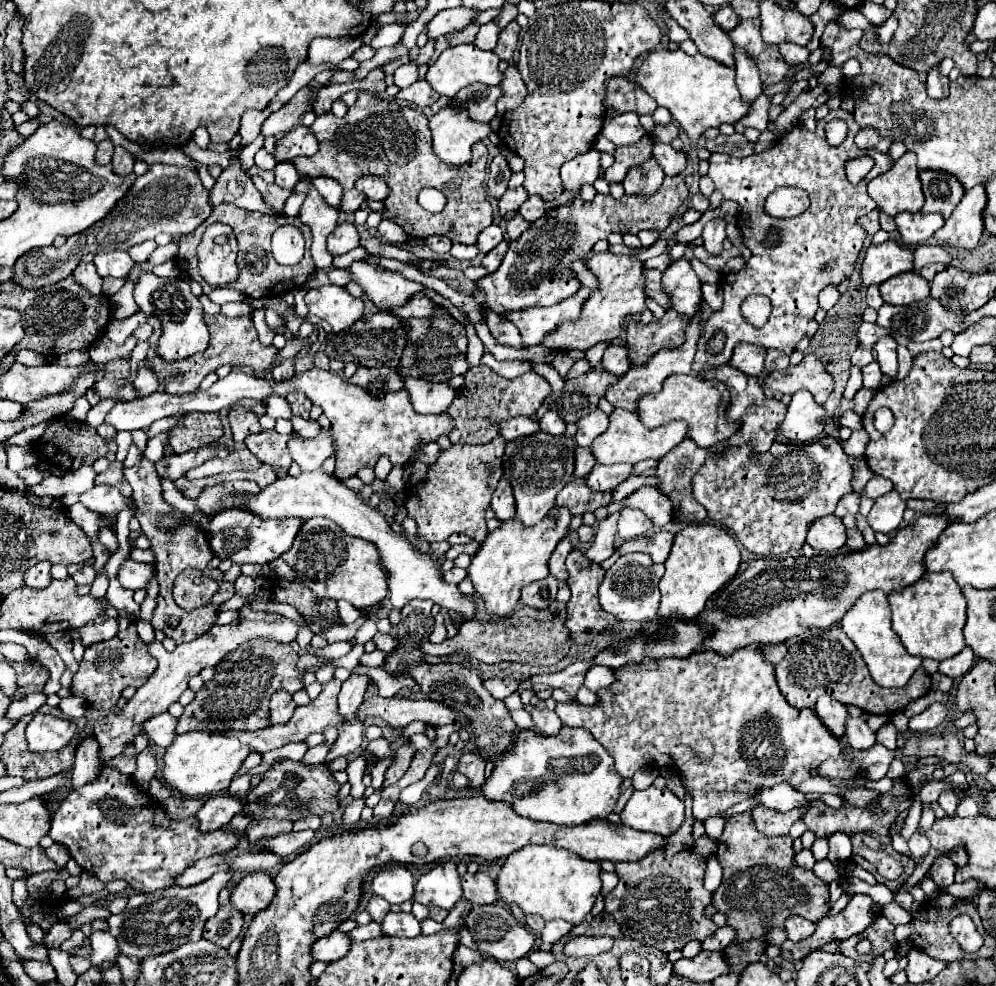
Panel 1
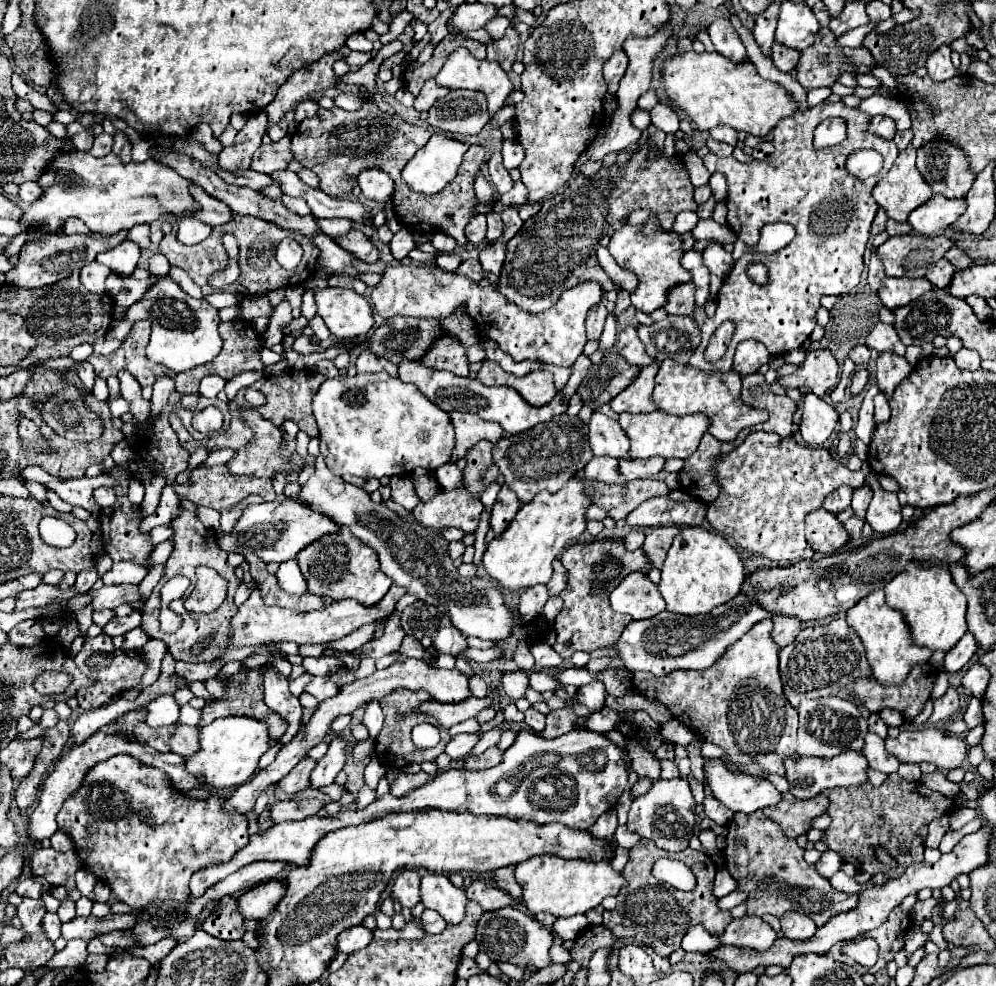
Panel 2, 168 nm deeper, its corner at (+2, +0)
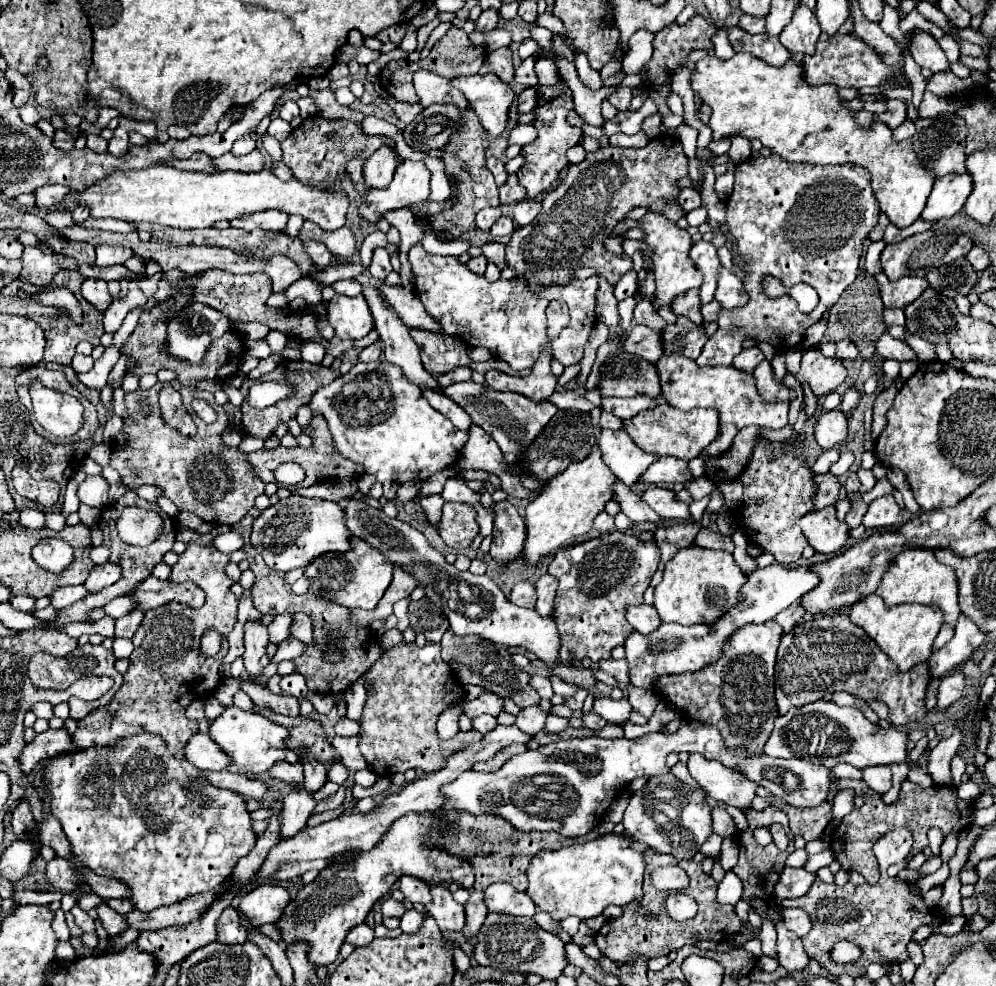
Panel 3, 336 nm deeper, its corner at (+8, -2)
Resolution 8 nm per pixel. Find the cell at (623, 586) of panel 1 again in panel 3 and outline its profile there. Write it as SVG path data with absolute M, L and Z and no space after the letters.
M646 604L628 608L626 618L628 618L628 622L634 626L634 630L640 632L640 634L650 634L650 632L654 632L656 628L660 628L660 624L662 624L660 618L658 618L656 608L654 608L654 606L646 606Z

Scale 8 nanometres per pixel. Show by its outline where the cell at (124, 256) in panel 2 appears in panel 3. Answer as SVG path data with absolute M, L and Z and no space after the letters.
M100 244L96 246L96 266L114 266L114 264L124 264L134 252L124 246L108 246Z

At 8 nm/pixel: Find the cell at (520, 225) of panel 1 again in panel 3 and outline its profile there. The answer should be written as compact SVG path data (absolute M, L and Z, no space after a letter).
M500 216L498 222L490 228L490 234L492 234L492 236L508 236L508 234L512 234L512 232L514 232L514 222L512 222L512 218L508 218L508 216Z

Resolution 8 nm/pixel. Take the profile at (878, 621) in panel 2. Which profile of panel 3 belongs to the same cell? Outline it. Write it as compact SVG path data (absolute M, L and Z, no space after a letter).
M870 594L858 600L852 606L850 620L862 626L884 652L898 664L900 672L910 670L918 662L926 662L932 654L932 644L934 638L944 622L944 614L936 606L920 606L920 604L902 604L902 606L884 606L880 596Z

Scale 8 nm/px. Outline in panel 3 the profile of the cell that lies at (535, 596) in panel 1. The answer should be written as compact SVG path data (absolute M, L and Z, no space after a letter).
M518 582L512 588L512 594L508 600L516 606L522 606L522 608L534 608L536 606L536 592L534 592L532 582Z

